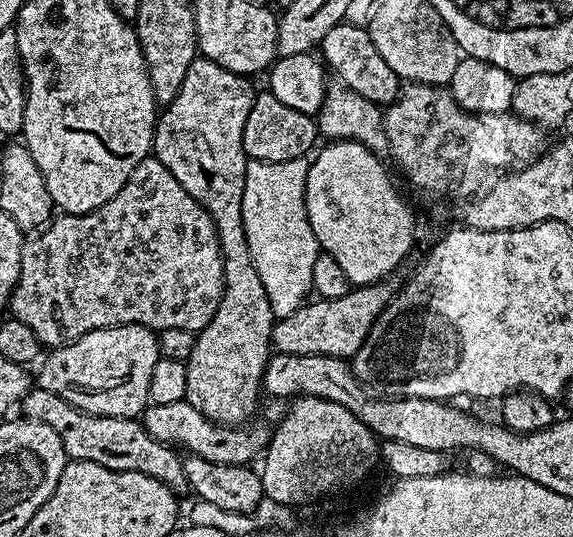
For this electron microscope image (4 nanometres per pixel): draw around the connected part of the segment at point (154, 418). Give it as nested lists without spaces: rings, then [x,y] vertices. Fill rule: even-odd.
[[[186,399],[177,403],[148,404],[141,414],[141,420],[151,437],[180,450],[187,449],[183,451],[190,456],[209,459],[209,463],[218,465],[246,465],[254,462],[254,457],[258,458],[266,450],[273,432],[272,426],[267,426],[260,419],[252,419],[242,425],[219,425],[201,415],[201,411],[197,411]]]

